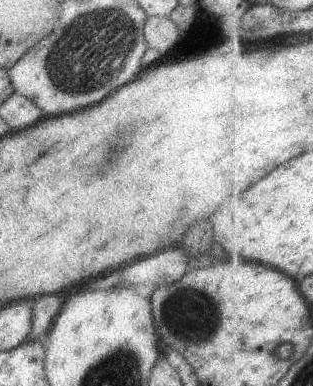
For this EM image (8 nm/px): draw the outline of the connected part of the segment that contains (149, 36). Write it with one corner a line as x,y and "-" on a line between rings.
148,16
143,33
149,48
167,53
179,39
177,24
169,16

